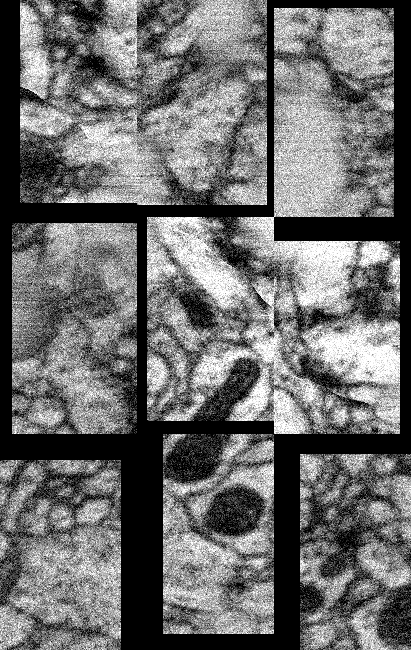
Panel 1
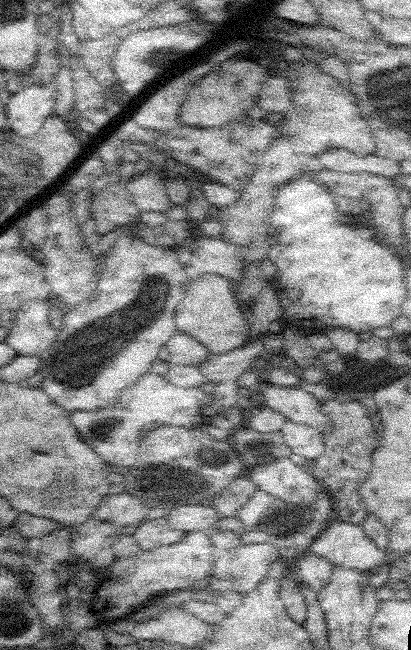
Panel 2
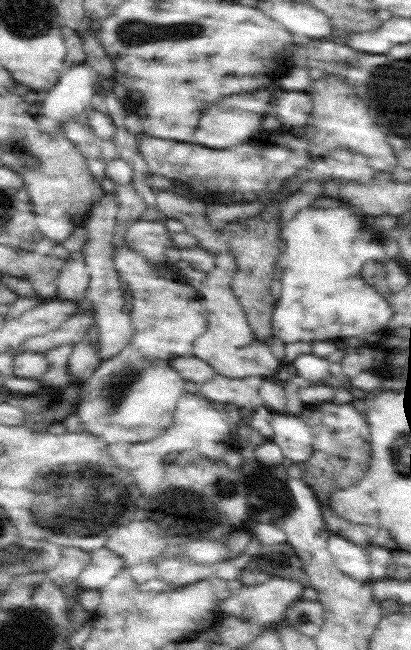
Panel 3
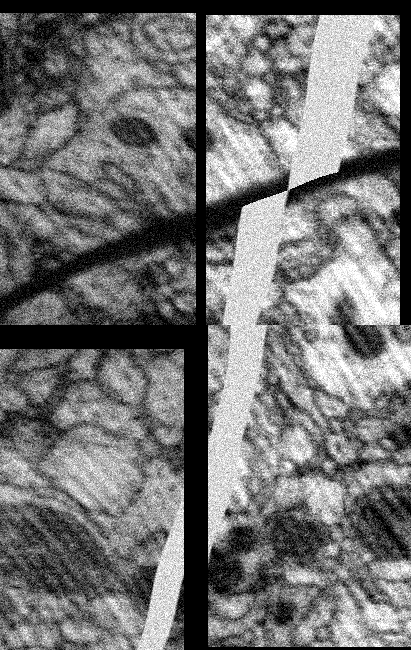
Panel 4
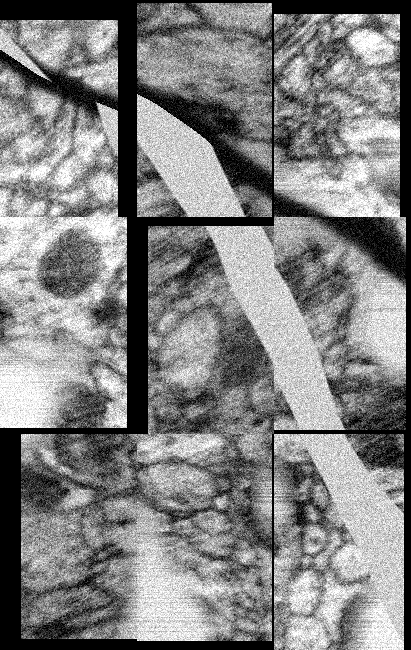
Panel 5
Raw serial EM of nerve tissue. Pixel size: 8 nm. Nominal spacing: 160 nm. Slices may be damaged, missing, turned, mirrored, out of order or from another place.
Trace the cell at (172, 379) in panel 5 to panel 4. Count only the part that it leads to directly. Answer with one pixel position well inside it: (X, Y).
(179, 391)

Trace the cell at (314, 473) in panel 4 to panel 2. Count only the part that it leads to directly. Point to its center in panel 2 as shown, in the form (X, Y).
(301, 439)

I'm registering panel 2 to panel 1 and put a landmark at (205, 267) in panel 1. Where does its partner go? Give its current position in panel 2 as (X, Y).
(123, 178)

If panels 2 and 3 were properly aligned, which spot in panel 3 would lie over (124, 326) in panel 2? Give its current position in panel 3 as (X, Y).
(151, 359)

